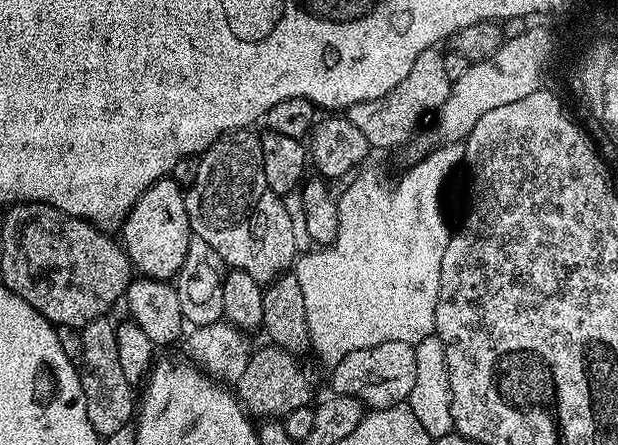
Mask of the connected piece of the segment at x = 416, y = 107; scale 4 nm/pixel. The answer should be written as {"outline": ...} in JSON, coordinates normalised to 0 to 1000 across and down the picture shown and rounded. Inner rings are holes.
{"outline":[[[707,108],[686,115],[680,133],[673,133],[667,160],[660,160],[660,169],[654,169],[650,184],[628,213],[607,227],[576,231],[563,249],[566,272],[576,276],[589,312],[595,312],[607,337],[638,335],[654,324],[668,303],[676,270],[688,254],[701,256],[714,245],[725,222],[731,198],[731,164],[722,157],[722,137],[709,117]]]}

